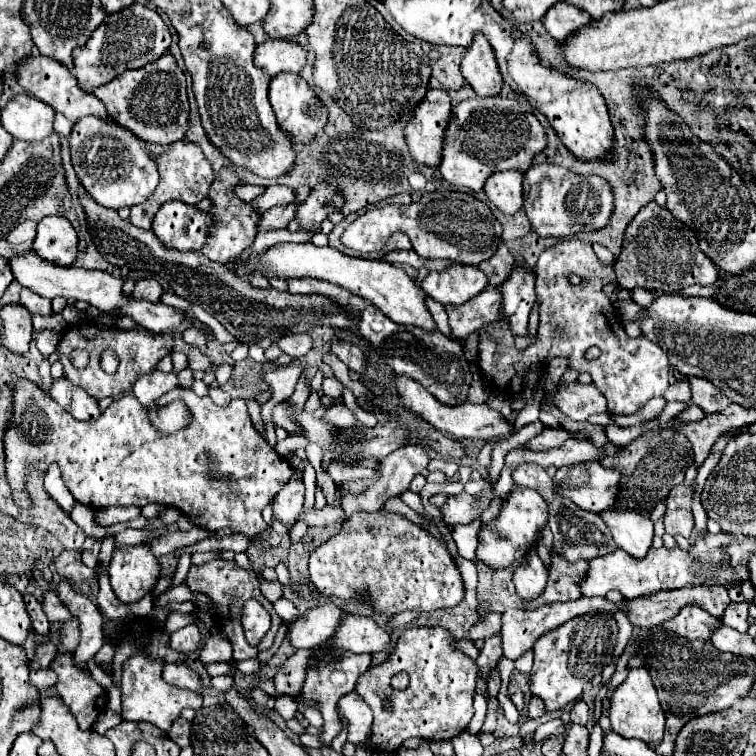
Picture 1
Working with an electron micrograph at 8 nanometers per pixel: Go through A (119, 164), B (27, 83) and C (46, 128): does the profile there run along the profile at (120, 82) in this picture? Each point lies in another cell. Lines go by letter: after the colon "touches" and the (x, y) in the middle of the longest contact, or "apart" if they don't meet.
A: touches (126, 128)
B: touches (104, 105)
C: apart

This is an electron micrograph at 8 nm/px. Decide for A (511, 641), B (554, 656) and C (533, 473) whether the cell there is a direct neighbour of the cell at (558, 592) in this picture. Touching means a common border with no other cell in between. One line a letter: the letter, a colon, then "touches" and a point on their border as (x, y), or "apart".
A: touches (550, 603)
B: apart
C: touches (569, 559)

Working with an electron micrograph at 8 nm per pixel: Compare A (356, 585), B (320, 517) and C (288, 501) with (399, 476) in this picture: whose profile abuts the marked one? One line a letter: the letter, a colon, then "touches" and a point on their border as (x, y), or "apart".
A: touches (361, 513)
B: touches (342, 510)
C: apart

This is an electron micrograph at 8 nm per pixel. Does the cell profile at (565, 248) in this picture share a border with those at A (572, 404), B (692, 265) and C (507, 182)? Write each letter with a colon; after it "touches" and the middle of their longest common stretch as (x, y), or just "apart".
A: touches (602, 394)
B: touches (614, 271)
C: apart

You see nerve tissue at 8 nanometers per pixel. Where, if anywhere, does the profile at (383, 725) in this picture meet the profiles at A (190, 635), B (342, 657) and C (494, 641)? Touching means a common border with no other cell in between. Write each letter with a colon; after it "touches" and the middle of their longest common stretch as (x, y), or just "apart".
A: apart
B: touches (358, 677)
C: touches (479, 667)

